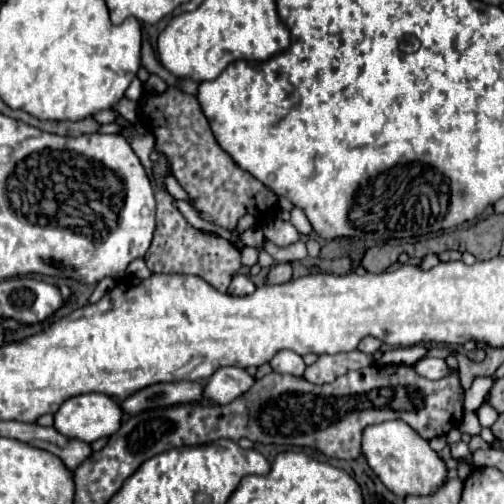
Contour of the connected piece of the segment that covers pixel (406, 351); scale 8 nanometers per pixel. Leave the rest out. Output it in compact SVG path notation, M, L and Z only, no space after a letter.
M411 346L411 348L393 348L389 352L383 352L383 356L377 360L377 364L387 366L387 364L415 364L417 360L423 358L423 354L427 352L425 346Z

